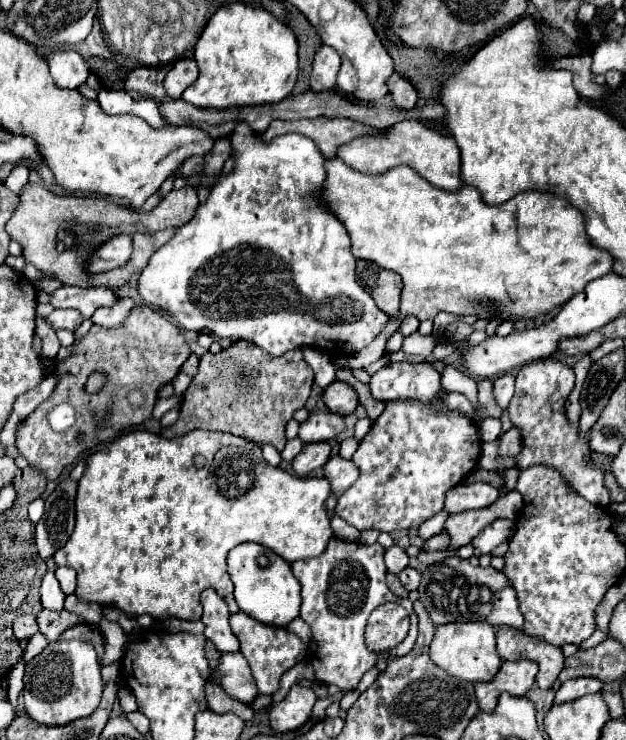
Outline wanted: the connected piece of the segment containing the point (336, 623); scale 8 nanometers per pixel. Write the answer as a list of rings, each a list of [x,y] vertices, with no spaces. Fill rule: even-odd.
[[[333,537],[321,557],[299,559],[291,563],[295,579],[301,583],[301,619],[313,631],[313,653],[309,655],[315,669],[315,681],[337,685],[341,689],[355,689],[365,671],[377,665],[379,659],[397,659],[413,649],[417,637],[417,615],[409,599],[393,595],[385,585],[387,567],[383,561],[385,549],[379,543],[345,543]],[[387,601],[403,605],[411,613],[411,631],[395,647],[385,653],[373,653],[365,645],[365,627],[371,611]]]

